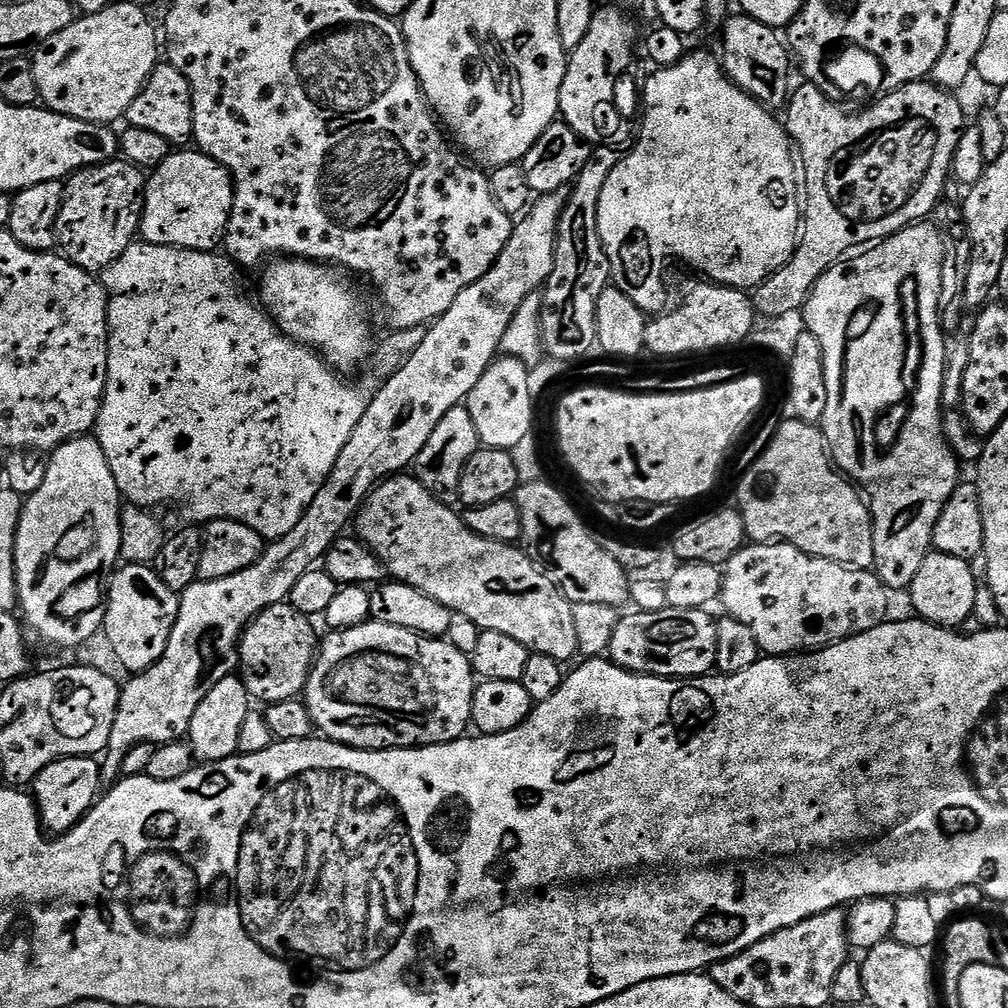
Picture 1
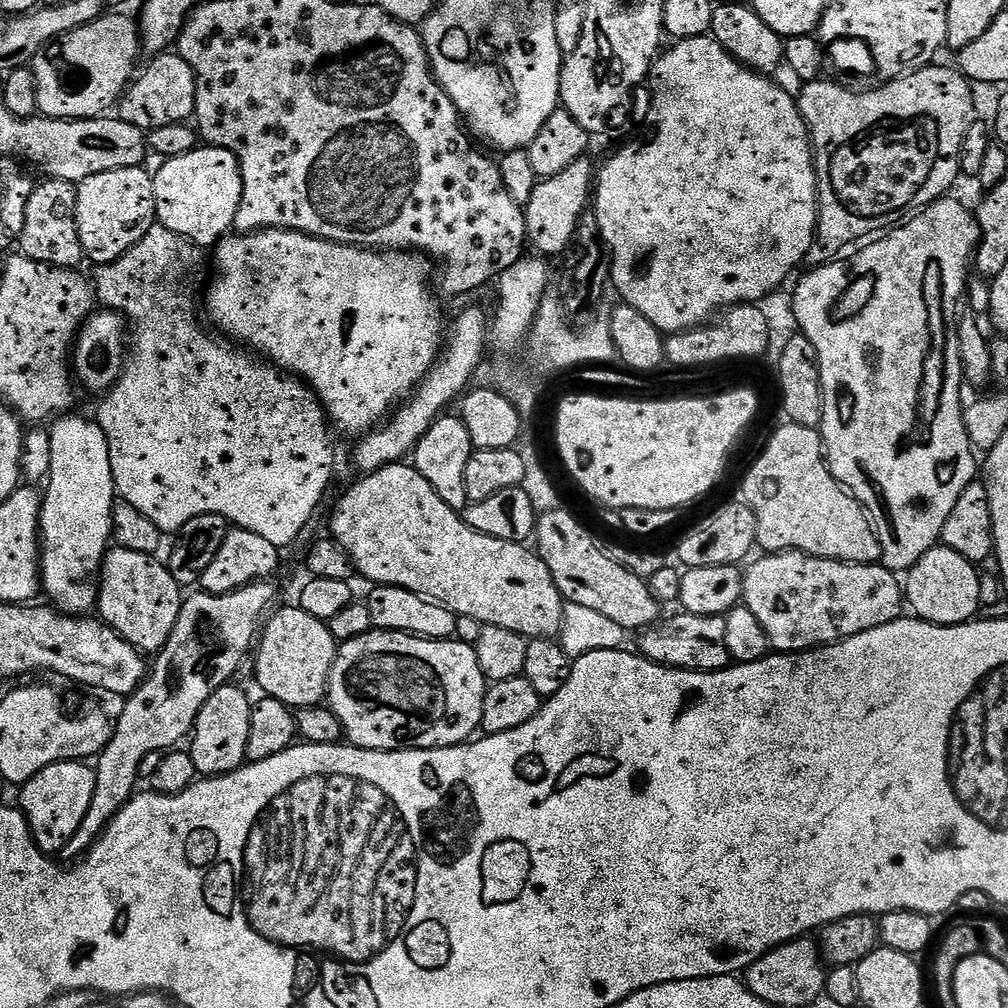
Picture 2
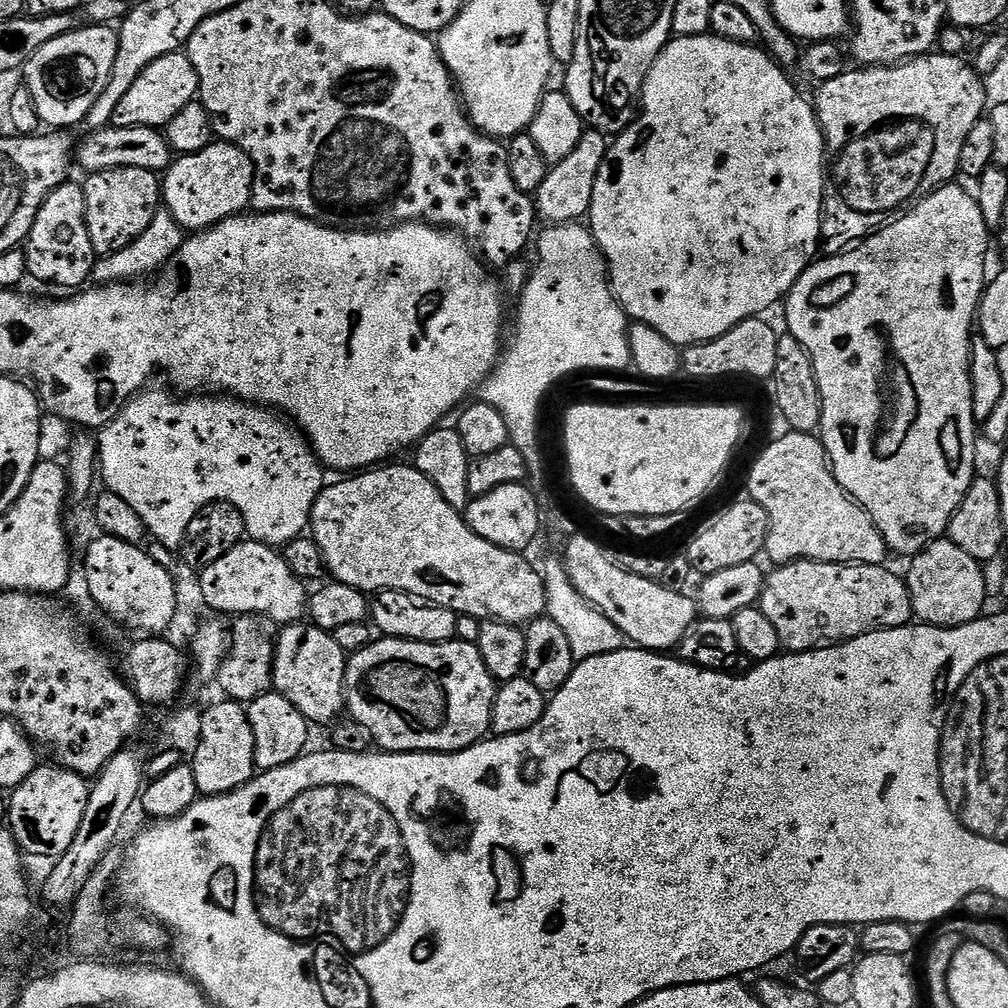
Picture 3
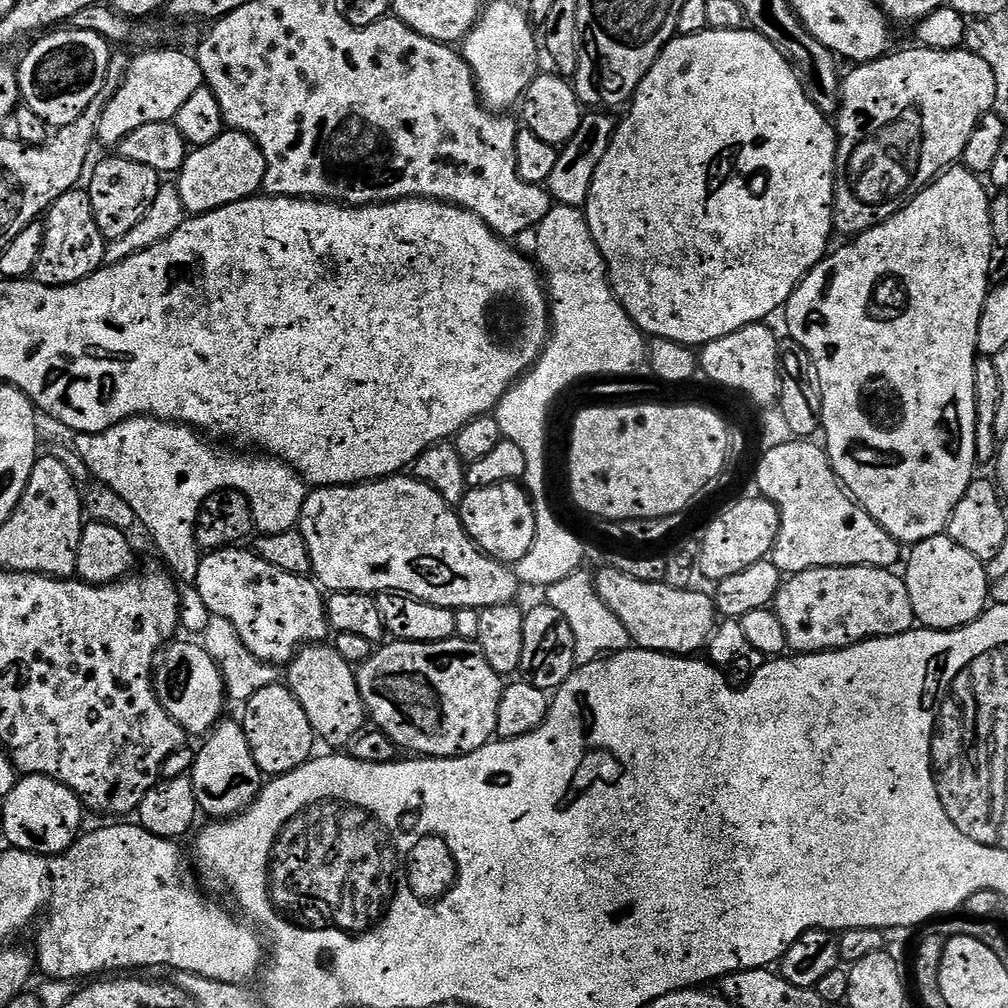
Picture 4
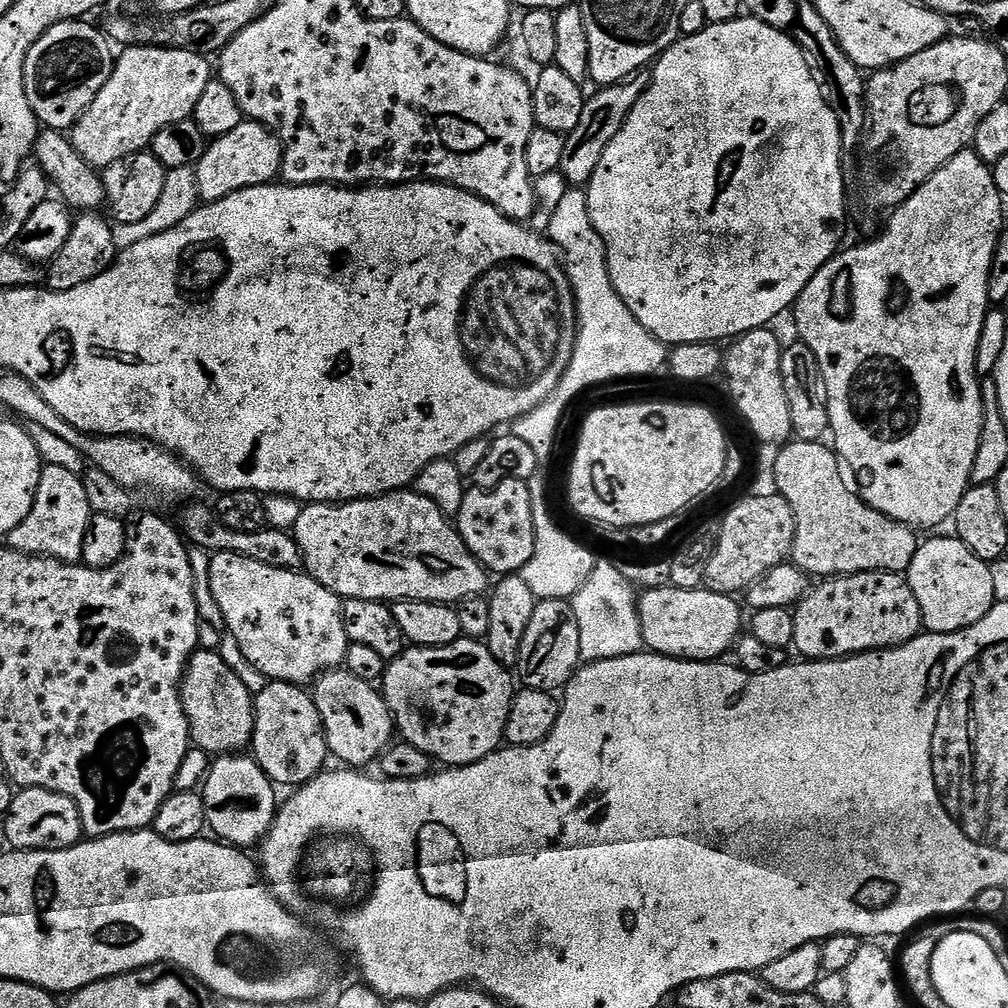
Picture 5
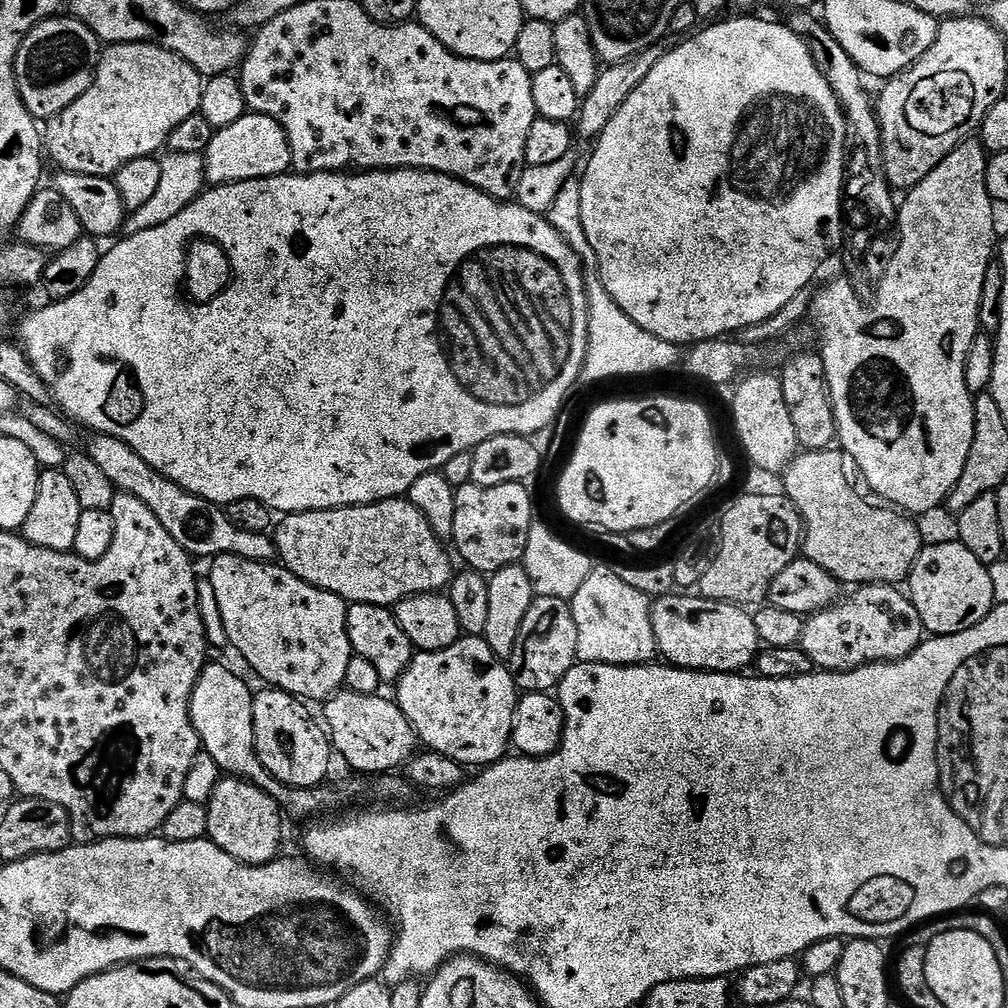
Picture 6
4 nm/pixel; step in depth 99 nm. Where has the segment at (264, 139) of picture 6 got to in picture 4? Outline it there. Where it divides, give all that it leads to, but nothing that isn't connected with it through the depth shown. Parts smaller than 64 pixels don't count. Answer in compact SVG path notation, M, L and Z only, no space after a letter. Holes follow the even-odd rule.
M225 130L214 142L189 151L178 173L178 187L185 213L199 214L248 200L263 189L265 178L266 158L252 137L247 132Z

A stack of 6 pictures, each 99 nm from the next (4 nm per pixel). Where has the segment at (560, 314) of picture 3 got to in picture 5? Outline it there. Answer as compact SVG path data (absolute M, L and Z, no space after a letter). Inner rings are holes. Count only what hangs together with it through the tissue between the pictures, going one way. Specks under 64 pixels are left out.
M570 188L560 199L560 203L549 211L547 239L561 254L561 268L565 270L565 279L569 291L574 294L576 306L576 336L574 346L570 348L568 361L561 371L558 392L546 404L532 408L526 415L520 416L510 426L511 435L522 442L550 442L548 426L556 424L564 402L570 394L576 394L582 386L588 386L588 380L594 386L602 378L636 374L665 366L667 363L667 345L656 340L632 315L629 308L617 298L609 280L608 265L601 249L593 242L588 232L587 193L580 188Z

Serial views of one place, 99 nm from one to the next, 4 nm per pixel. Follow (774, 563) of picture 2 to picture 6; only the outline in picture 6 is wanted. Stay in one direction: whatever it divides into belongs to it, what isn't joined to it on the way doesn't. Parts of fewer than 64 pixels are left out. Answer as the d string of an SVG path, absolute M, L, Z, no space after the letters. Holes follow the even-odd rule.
M862 584L851 589L852 592L841 595L835 602L828 608L823 608L820 612L813 612L803 621L804 628L801 630L800 642L798 647L801 648L804 653L810 658L810 662L820 670L825 672L849 672L854 668L861 668L867 664L890 664L893 660L901 660L914 651L914 649L923 644L926 639L926 633L924 631L924 623L922 618L918 618L918 610L914 606L914 602L907 596L899 587L891 584Z

